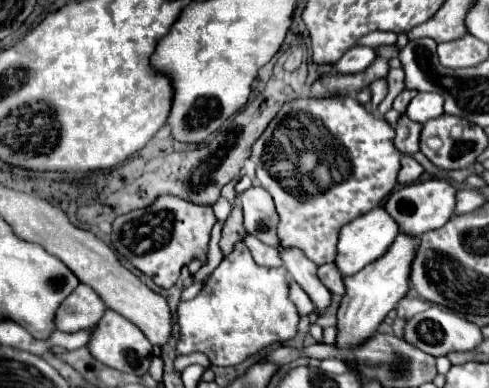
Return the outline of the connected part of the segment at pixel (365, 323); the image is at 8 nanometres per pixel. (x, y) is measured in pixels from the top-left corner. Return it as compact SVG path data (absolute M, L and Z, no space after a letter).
M399 232L395 244L391 244L391 248L379 260L373 260L371 264L367 264L367 268L357 272L355 276L345 278L347 292L337 312L337 328L339 328L337 344L359 344L363 336L373 336L377 326L387 316L387 312L393 310L401 298L407 296L411 264L417 256L417 248L419 240L415 236Z

